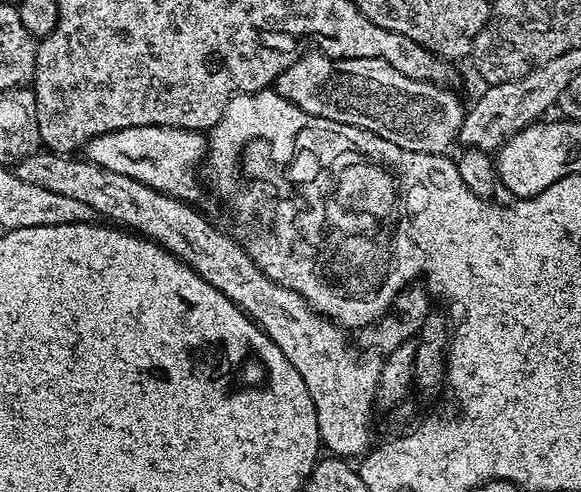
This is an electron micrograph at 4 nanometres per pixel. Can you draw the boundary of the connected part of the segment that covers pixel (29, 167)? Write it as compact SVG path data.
M51 151L30 153L24 160L17 163L16 172L18 178L24 183L33 183L36 187L44 187L47 191L56 191L56 195L68 195L71 199L80 199L80 203L88 203L88 207L92 207L94 213L107 222L118 227L125 227L152 240L172 256L180 258L188 268L199 273L208 283L212 283L216 291L220 291L234 305L239 305L246 312L246 316L255 321L261 329L270 329L270 334L274 337L273 341L278 341L278 345L286 349L286 358L290 357L290 361L298 365L298 373L306 377L306 385L310 385L310 393L314 393L314 401L318 401L316 421L322 421L326 449L333 456L354 459L371 448L372 424L367 420L366 414L368 393L363 391L360 375L354 369L354 360L344 348L348 341L347 335L342 334L334 326L337 324L331 318L319 313L299 293L268 279L268 275L264 275L264 271L256 267L253 256L246 253L240 247L240 243L236 243L236 239L230 237L225 228L218 226L217 229L204 214L194 210L193 204L169 197L166 193L148 187L128 175L116 175L116 171L108 171L94 161L83 159L78 155Z

